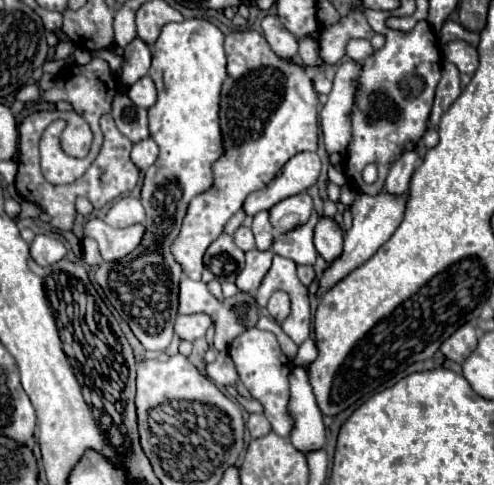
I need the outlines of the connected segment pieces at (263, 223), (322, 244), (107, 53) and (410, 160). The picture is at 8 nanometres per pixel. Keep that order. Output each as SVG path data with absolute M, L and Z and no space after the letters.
M259 211L255 217L253 217L253 235L255 235L255 241L257 241L257 247L261 251L269 249L271 247L271 241L273 241L273 225L269 223L269 213L267 211Z
M321 217L315 225L315 249L317 253L331 263L343 251L343 231L331 217Z
M103 49L103 51L91 51L91 57L100 57L107 61L113 74L118 74L121 71L123 58L116 55L109 49Z
M407 151L403 153L391 167L387 181L385 181L385 193L389 195L403 195L409 189L409 179L415 171L415 165L419 161L419 153L415 151Z

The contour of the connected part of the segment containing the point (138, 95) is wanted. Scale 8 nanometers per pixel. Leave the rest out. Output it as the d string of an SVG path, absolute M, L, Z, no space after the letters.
M141 77L135 85L129 87L129 97L135 105L149 109L157 101L157 89L151 77Z

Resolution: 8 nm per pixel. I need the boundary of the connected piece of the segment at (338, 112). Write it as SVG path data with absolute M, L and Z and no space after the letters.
M345 61L335 73L329 101L321 109L321 129L327 153L345 153L351 129L351 105L361 65Z

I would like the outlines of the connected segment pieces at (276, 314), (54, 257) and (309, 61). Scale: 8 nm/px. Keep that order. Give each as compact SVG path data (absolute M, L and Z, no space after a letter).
M275 291L267 303L267 311L269 315L277 321L277 323L283 323L285 317L289 315L289 297L287 293L283 291Z
M35 235L33 243L31 243L31 257L43 267L61 261L65 257L65 253L67 251L65 251L63 243L51 235Z
M311 39L299 41L299 57L303 59L303 65L307 67L321 67L323 59L319 55L319 45Z

